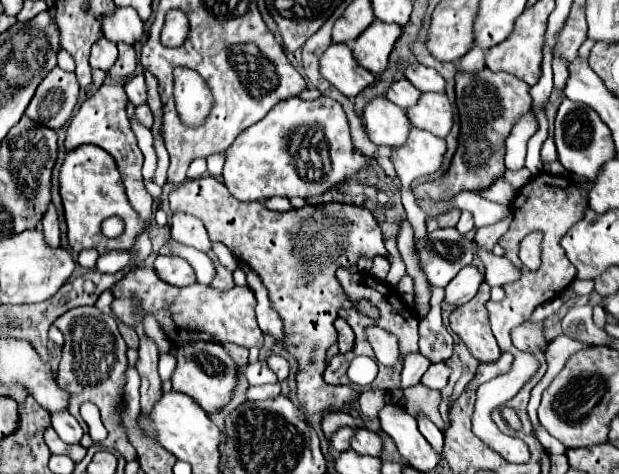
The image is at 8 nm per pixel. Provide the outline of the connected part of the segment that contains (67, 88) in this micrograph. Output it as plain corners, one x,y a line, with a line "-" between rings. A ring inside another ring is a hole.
53,67
49,75
37,87
37,95
31,99
25,115
45,127
57,131
67,123
71,111
79,101
79,83
75,73

